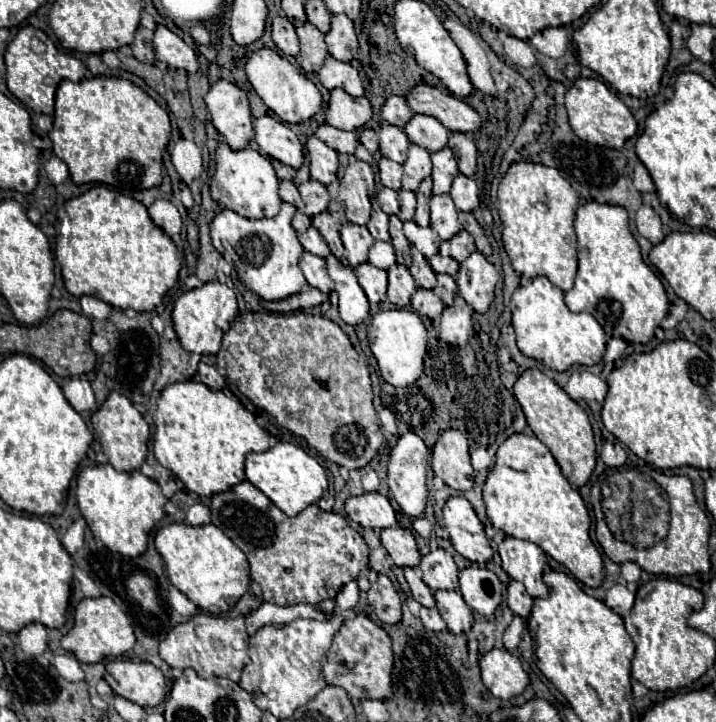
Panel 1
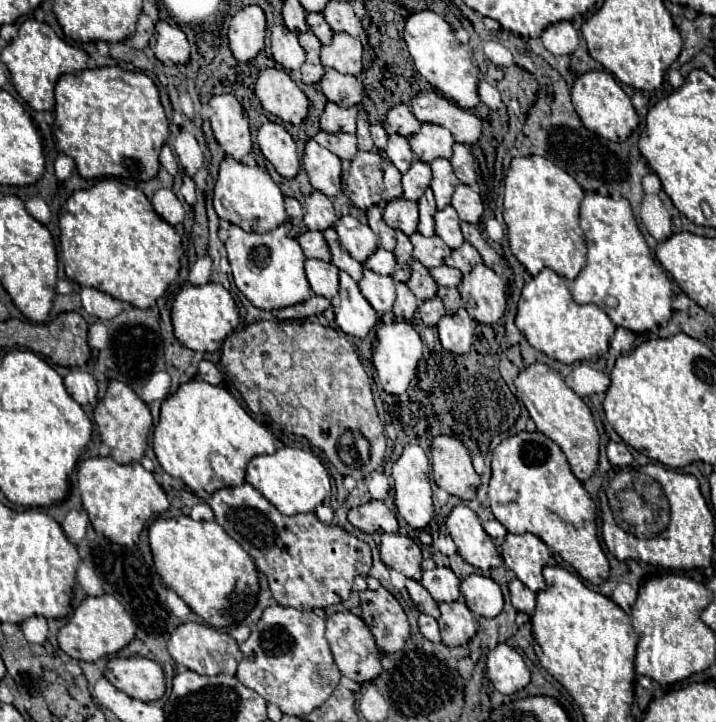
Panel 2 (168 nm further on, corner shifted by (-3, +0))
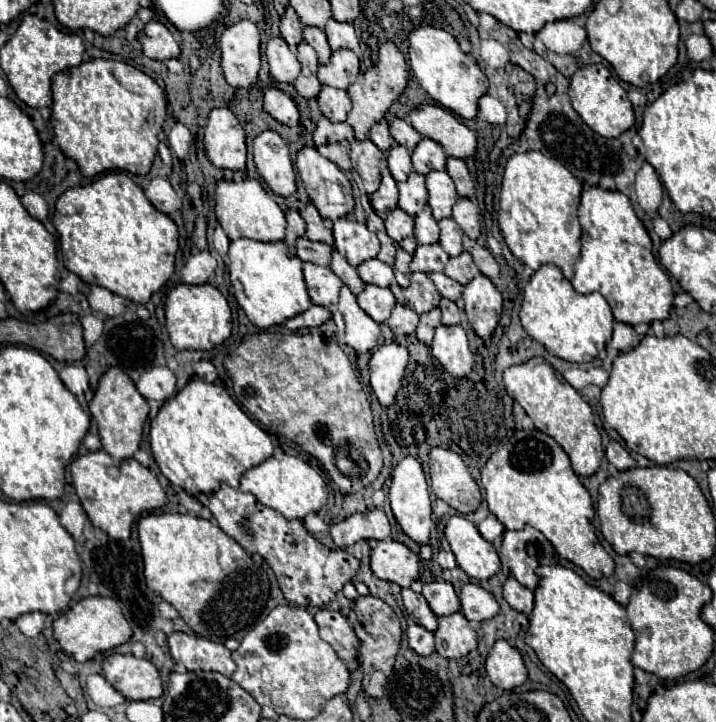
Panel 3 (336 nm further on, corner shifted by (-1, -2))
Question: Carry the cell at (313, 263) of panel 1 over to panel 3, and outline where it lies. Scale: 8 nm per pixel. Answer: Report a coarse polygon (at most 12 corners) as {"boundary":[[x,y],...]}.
{"boundary":[[303,262],[313,304],[337,304],[343,282],[325,266]]}

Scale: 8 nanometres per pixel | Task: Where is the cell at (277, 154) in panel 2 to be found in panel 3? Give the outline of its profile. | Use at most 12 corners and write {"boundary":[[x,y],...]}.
{"boundary":[[277,132],[253,140],[259,176],[277,196],[295,192],[289,148]]}

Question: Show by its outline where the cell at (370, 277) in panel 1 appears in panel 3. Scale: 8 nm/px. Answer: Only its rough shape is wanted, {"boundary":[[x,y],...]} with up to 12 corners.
{"boundary":[[367,284],[357,304],[377,324],[385,324],[395,308],[389,288]]}

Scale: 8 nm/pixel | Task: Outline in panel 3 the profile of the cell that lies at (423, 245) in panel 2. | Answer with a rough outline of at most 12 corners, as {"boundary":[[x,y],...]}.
{"boundary":[[439,244],[417,246],[413,272],[443,272],[449,256]]}

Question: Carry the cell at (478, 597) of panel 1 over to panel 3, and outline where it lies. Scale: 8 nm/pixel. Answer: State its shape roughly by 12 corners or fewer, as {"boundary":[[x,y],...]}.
{"boundary":[[477,584],[459,592],[469,622],[483,622],[499,612],[495,598]]}

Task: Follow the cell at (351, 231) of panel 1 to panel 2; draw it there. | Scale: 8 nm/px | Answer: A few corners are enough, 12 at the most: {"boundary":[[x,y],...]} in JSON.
{"boundary":[[341,216],[339,244],[361,264],[379,248],[371,228]]}

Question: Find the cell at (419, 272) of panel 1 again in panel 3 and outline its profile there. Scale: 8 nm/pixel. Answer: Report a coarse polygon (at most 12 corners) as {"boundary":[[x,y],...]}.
{"boundary":[[423,272],[411,286],[391,284],[397,304],[425,314],[439,306],[441,294]]}

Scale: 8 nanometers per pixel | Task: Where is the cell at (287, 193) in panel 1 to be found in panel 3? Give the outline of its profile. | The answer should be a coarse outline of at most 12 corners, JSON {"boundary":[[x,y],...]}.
{"boundary":[[297,210],[287,212],[285,242],[295,252],[295,240],[305,236],[305,220]]}

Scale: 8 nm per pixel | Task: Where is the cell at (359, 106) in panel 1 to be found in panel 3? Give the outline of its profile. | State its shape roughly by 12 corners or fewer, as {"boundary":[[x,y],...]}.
{"boundary":[[317,122],[315,146],[355,140],[347,122]]}

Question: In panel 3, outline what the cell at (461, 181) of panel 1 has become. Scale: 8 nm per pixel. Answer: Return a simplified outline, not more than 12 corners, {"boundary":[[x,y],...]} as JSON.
{"boundary":[[469,198],[453,206],[453,220],[471,238],[481,236],[479,208]]}

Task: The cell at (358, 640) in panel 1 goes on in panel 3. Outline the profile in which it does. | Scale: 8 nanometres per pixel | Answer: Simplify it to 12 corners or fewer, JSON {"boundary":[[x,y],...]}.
{"boundary":[[321,608],[313,618],[321,638],[345,662],[359,640],[341,612]]}

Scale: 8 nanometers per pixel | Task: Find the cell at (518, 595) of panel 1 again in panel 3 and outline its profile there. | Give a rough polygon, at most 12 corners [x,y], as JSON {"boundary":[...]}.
{"boundary":[[513,576],[503,584],[503,598],[511,608],[529,616],[533,592]]}

